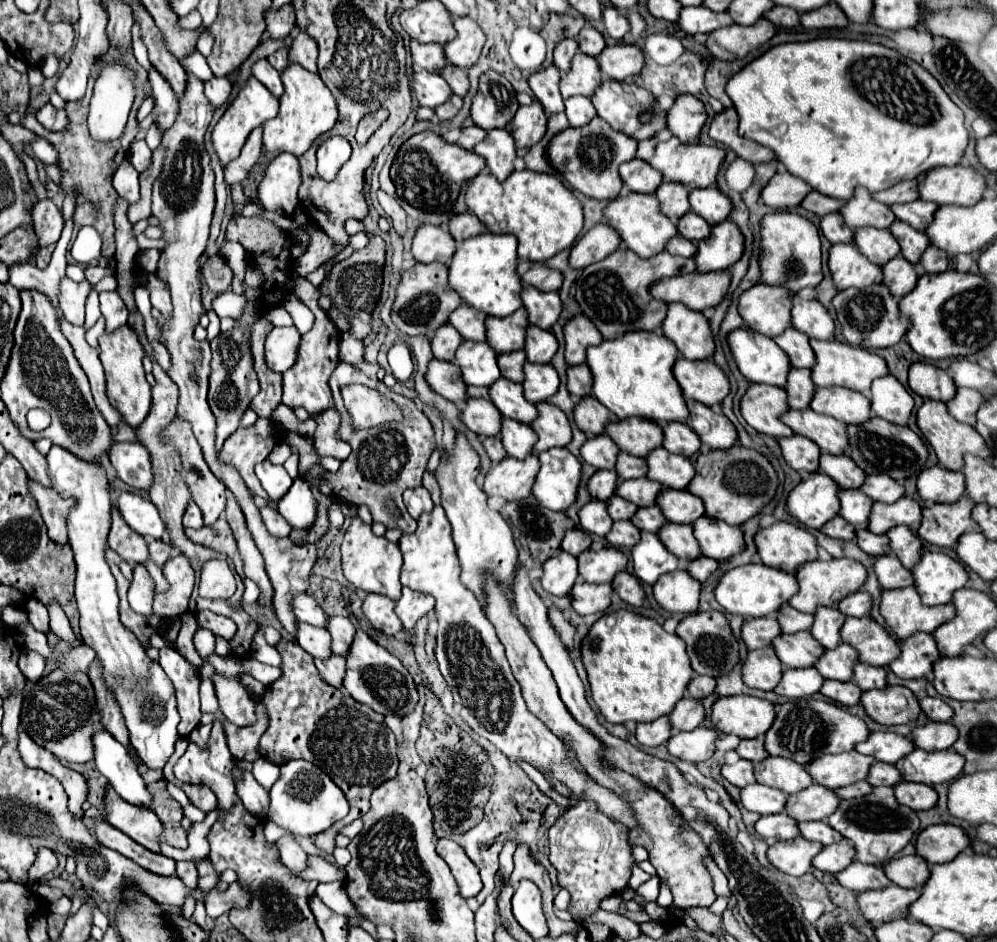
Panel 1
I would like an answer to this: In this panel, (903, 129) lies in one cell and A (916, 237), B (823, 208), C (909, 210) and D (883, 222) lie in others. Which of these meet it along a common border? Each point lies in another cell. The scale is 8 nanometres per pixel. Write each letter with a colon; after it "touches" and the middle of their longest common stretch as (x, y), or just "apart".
A: apart
B: touches (829, 196)
C: apart
D: touches (859, 186)

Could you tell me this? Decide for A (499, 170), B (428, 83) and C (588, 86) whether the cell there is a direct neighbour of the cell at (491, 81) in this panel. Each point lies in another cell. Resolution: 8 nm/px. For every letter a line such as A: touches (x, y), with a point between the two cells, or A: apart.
A: touches (496, 128)
B: apart
C: apart

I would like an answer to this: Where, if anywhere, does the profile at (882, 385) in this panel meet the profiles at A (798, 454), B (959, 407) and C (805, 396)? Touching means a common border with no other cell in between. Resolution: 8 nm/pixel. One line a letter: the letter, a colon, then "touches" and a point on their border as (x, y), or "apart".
A: apart
B: apart
C: apart

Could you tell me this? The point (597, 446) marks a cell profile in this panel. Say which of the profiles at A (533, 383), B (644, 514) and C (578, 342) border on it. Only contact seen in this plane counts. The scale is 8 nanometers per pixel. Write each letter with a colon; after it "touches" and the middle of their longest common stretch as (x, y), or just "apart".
A: apart
B: apart
C: apart

